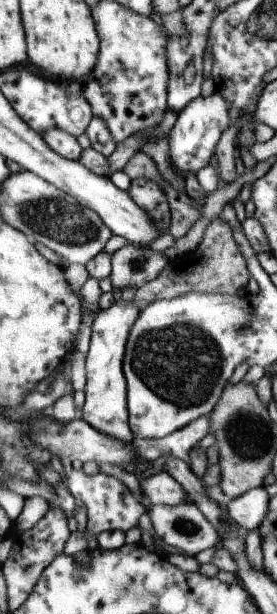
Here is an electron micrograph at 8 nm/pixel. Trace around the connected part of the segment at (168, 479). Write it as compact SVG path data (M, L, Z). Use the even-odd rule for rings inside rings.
M159 472L141 482L144 494L151 501L151 506L158 504L182 506L188 504L191 496L184 486L170 473Z

